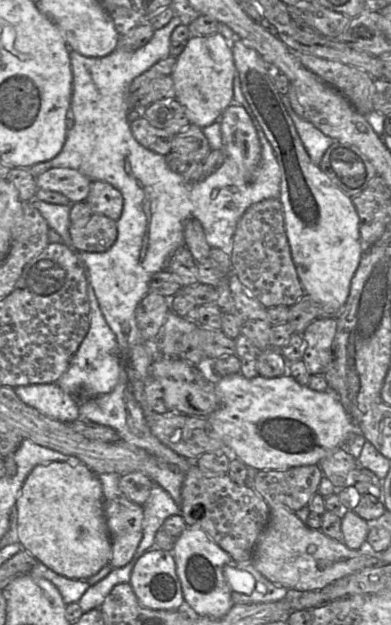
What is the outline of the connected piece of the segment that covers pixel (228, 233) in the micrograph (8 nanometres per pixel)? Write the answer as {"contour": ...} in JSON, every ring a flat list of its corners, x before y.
{"contour":[[178,16,173,17,167,25,155,30,147,44,134,51,126,51,118,47,104,57,86,57,75,50,70,50,69,56,73,74,71,110,74,124,68,130,64,146,57,156,28,168,35,178,51,168,75,169,89,178,91,182,105,181,121,192,123,210,116,221,117,239,115,243,105,252,83,251,80,252,80,255,100,310,116,336,125,361,131,350,143,341,135,321,136,308,149,292,151,277,166,269,170,256,184,245,185,222,190,218,198,219,203,226,209,246,220,248,230,255,237,223,245,211,260,201,271,198,280,199,281,170,279,163,262,127,250,111,246,112,257,131,261,144,261,160,254,179,249,182,239,176,236,163,226,157,223,164,214,173,204,177,201,181,188,183,182,174,175,173,168,167,165,156,145,148,133,137,127,116,131,111,127,102,129,86,136,77,170,55,172,31,181,24,181,19]]}

